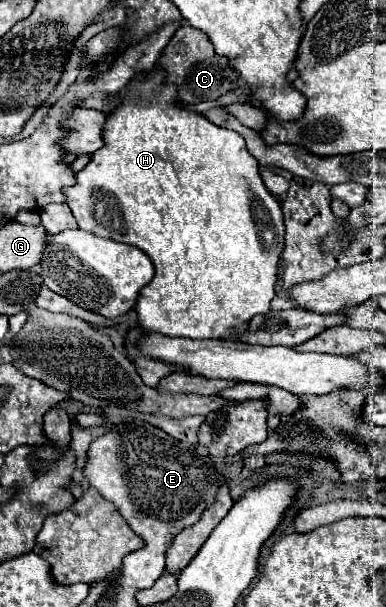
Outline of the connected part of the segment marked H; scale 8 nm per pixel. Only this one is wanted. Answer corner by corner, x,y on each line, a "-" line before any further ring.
155,66
149,74
147,72
139,72
129,84
127,90
111,96
115,100
119,100
119,104
105,112
105,126
103,126
103,142
105,146
101,150
97,150
91,160
87,162
87,166
77,172
77,182
73,186
67,186
63,190
65,198
67,198
67,206
71,208
77,224
81,230
87,230
95,236
101,238
111,238
115,242
123,242
123,244
133,244
137,248
141,248
153,262
155,266
155,278
141,290
141,296
137,300
137,316
139,316
139,328
133,330
127,340
127,354
129,358
133,358
137,372
143,376
143,382
147,386
157,386
159,378
167,376
169,372
173,372
175,368
151,358
145,358
143,354
139,354
137,350
137,340
141,330
143,332
161,332
167,336
185,336
185,338
229,338
241,330
245,330
247,322
255,316
255,314
265,314
269,310
269,302
275,296
275,284
277,284
277,266
279,266
279,256
283,252
285,246
285,224
283,224
283,214
281,214
281,206
277,202
275,196
269,194
269,190
265,188
261,176
259,176
259,164
257,160
249,154
245,140
233,132
233,130
225,130
221,126
213,126
213,122
209,122
203,114
185,110
179,106
177,102
177,90
173,90
173,86
169,86
165,82
165,74
161,72
159,66

